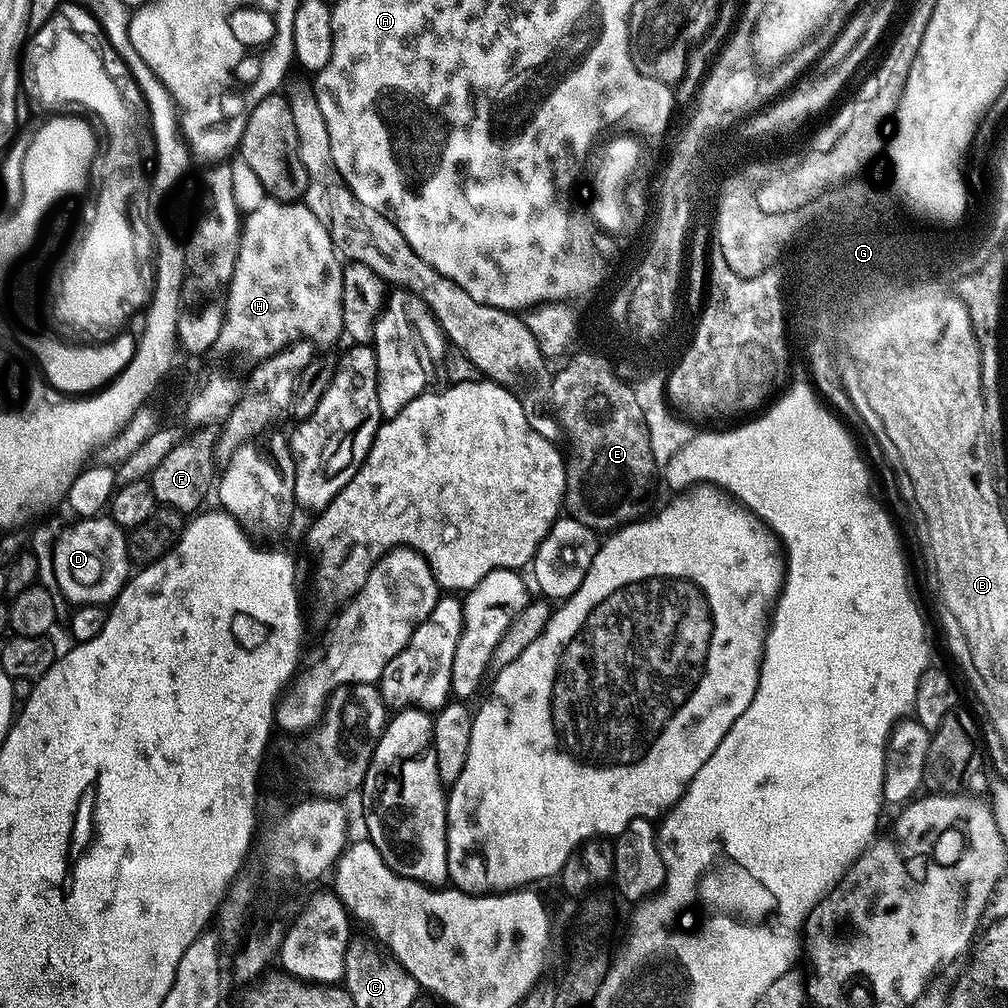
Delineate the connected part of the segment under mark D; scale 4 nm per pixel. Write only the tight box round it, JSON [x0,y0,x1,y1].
[51,514,130,606]

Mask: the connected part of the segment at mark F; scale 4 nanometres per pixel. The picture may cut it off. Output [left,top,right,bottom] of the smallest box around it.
[150,426,217,514]

